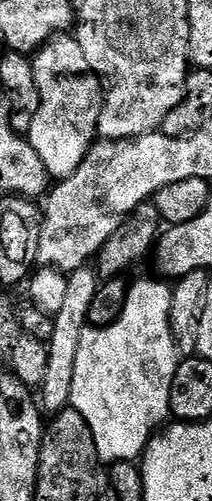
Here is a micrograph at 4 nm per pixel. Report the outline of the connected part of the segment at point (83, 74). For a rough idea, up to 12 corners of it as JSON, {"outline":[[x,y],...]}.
{"outline":[[72,35],[32,57],[26,136],[49,178],[97,140],[101,81]]}

